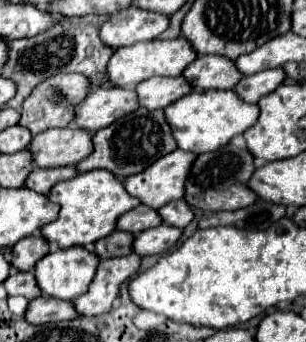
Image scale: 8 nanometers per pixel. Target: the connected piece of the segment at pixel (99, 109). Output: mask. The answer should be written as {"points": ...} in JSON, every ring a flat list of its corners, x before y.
{"points":[[95,89,87,95,87,99,77,107,75,125,87,129,91,133,109,127,115,119,135,111,139,107,139,99,135,99,135,89]]}

